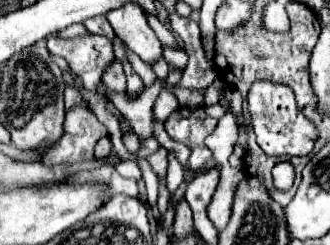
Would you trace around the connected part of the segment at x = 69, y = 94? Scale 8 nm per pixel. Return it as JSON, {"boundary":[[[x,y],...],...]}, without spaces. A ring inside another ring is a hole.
{"boundary":[[[66,84],[66,90],[64,90],[64,102],[66,102],[66,112],[68,110],[72,110],[74,106],[88,106],[90,108],[90,104],[82,98],[82,94],[72,86],[72,84]]]}

